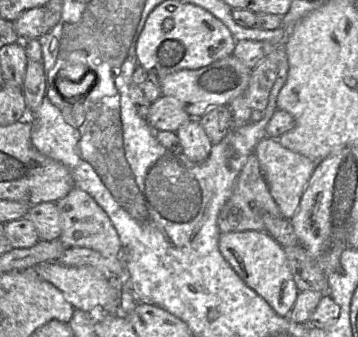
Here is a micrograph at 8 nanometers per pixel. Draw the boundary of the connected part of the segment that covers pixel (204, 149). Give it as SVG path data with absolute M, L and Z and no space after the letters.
M191 118L175 132L183 154L193 163L203 163L209 157L213 144L198 118Z

